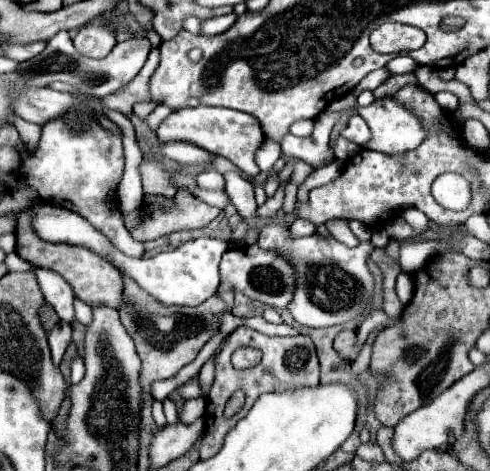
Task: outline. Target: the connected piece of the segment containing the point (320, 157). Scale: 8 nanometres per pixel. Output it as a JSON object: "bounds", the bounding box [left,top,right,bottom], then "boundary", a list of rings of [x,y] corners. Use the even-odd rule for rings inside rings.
{"bounds":[280,113,342,167],"boundary":[[[322,113],[316,119],[316,127],[310,137],[294,137],[292,133],[284,135],[280,141],[282,153],[298,157],[298,159],[310,163],[312,167],[322,167],[322,165],[334,161],[334,155],[332,155],[332,149],[328,143],[330,143],[332,123],[336,123],[336,119],[340,119],[340,115],[342,113],[338,113],[338,115]]]}

